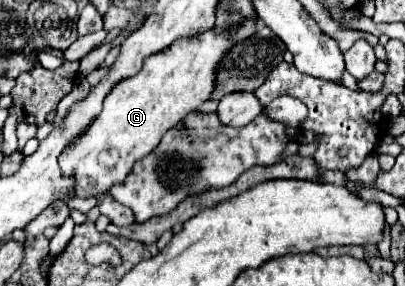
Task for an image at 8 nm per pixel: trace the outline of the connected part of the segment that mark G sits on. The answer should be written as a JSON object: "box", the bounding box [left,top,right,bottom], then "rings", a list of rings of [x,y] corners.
{"box":[60,19,256,197],"rings":[[[246,19],[234,37],[214,35],[206,31],[200,37],[176,41],[170,49],[156,53],[144,61],[142,71],[136,77],[120,81],[104,99],[102,113],[94,123],[60,155],[60,167],[64,175],[74,175],[76,197],[100,197],[110,191],[118,181],[124,181],[132,165],[156,149],[160,137],[178,125],[188,113],[202,105],[216,79],[216,67],[224,59],[226,51],[250,37],[256,31],[256,23]]]}

